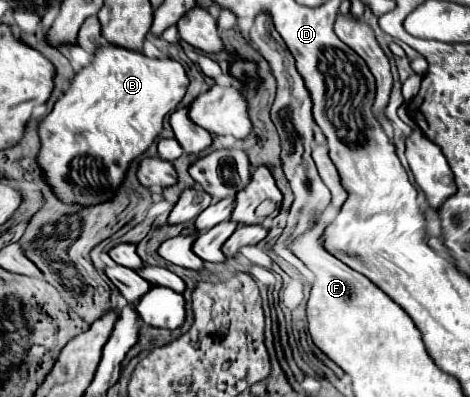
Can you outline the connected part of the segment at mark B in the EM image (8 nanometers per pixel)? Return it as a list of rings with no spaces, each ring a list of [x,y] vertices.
[[[106,45],[106,47],[100,47],[96,53],[94,53],[94,59],[88,67],[84,67],[70,83],[70,89],[56,101],[54,109],[40,121],[38,125],[38,135],[40,135],[40,153],[38,153],[38,165],[42,169],[42,177],[46,183],[50,183],[50,189],[52,193],[66,205],[80,205],[80,207],[92,207],[92,205],[98,205],[102,201],[110,201],[116,193],[116,189],[122,185],[124,177],[126,177],[126,171],[130,167],[130,163],[140,157],[142,153],[148,151],[148,147],[154,143],[154,139],[160,135],[162,131],[162,121],[164,117],[174,111],[180,103],[180,99],[184,97],[186,93],[186,87],[188,87],[188,77],[184,73],[184,67],[174,61],[174,59],[148,59],[146,55],[142,53],[132,53],[130,49],[122,49],[122,47],[114,47],[114,45]]]

